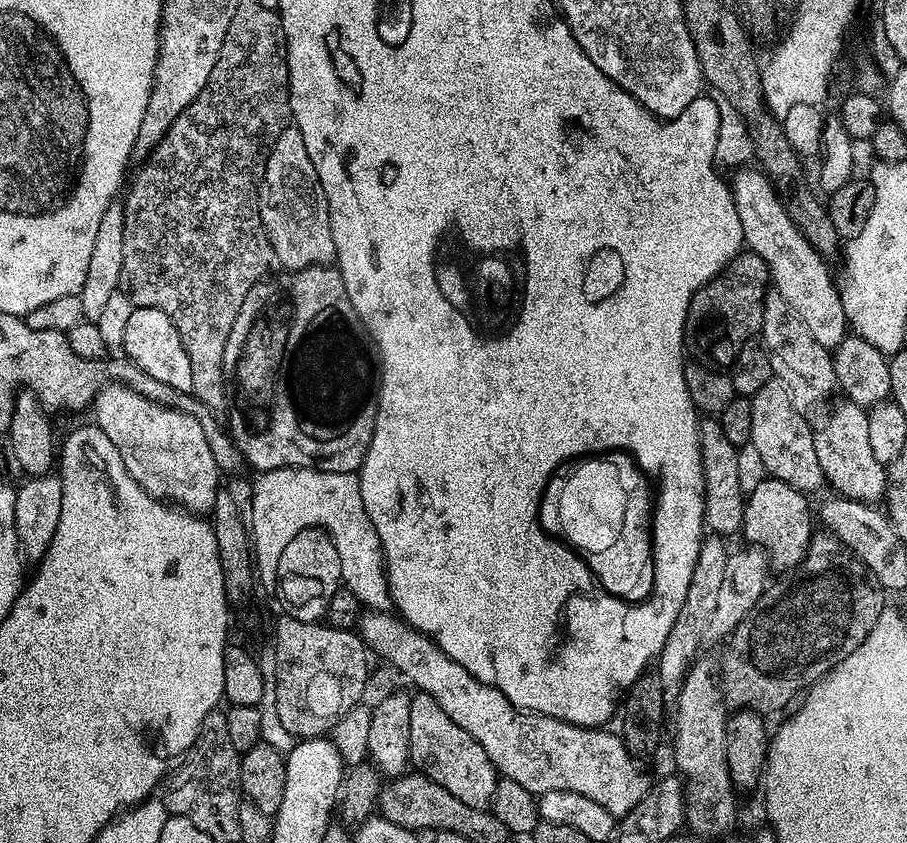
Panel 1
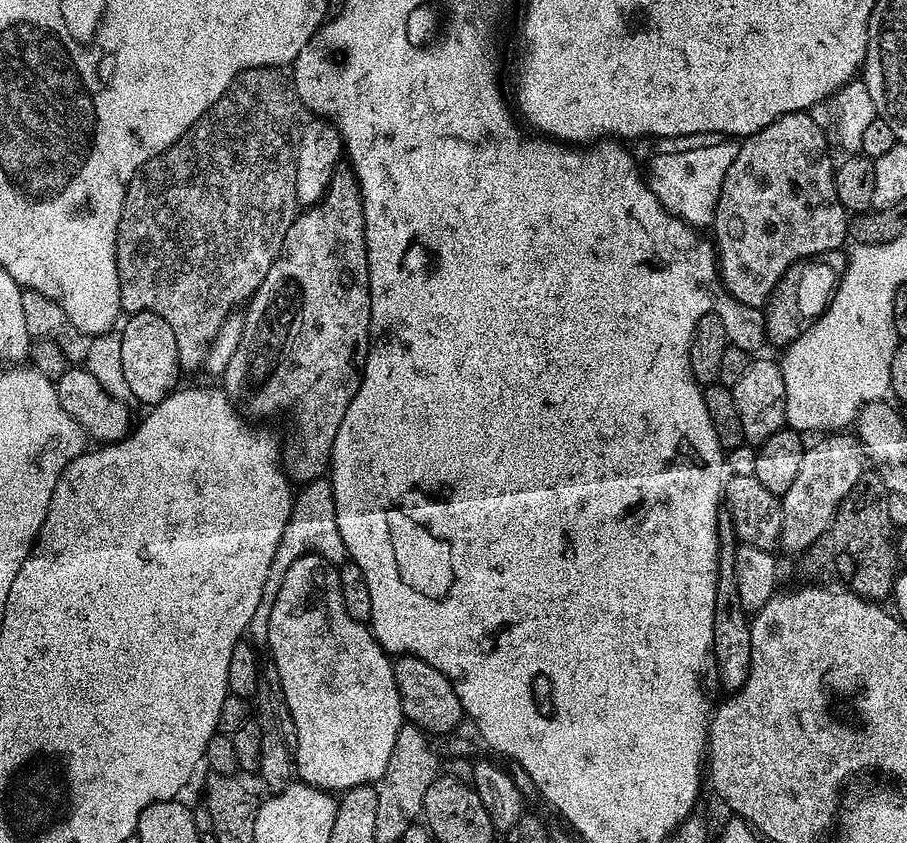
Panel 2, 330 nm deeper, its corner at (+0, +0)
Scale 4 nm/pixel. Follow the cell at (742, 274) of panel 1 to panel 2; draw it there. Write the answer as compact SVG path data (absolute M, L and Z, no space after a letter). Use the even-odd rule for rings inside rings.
M828 258L800 260L778 282L778 286L768 299L764 313L764 334L769 341L779 346L787 346L817 320L828 309L832 294L838 283L838 268Z

